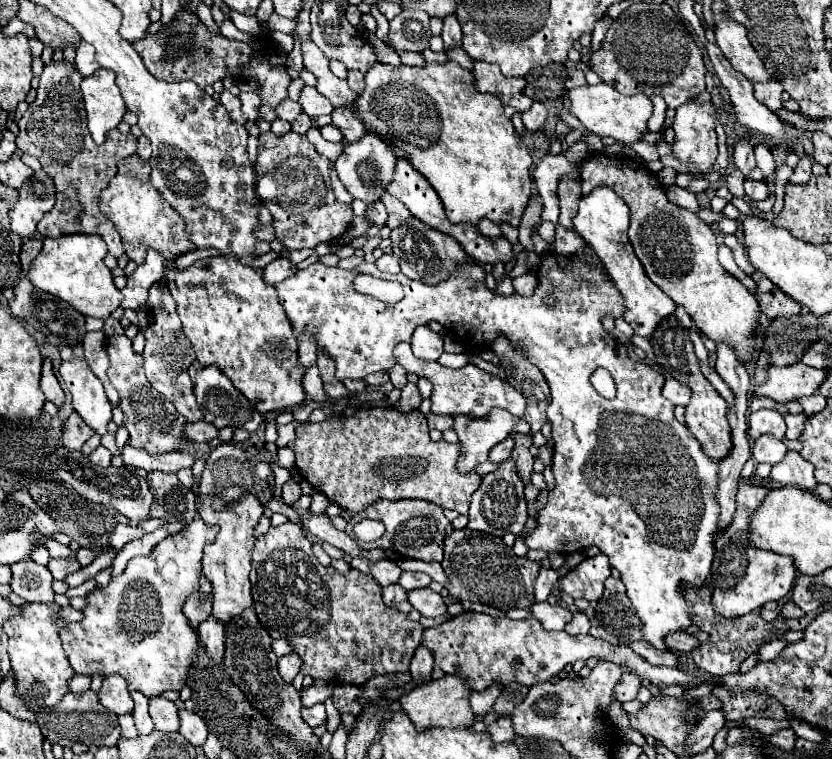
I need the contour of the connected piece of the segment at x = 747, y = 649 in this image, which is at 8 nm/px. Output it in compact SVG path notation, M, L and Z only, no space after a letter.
M704 585L702 589L688 589L686 597L692 601L692 609L690 609L690 617L694 621L694 625L698 625L698 629L706 631L710 635L708 643L700 643L696 649L692 649L692 659L698 665L700 671L714 675L714 677L722 677L728 673L736 673L742 665L742 661L746 657L750 657L752 653L758 651L758 647L762 645L764 637L770 635L772 631L772 623L766 623L760 617L760 611L756 613L748 613L744 617L734 617L734 619L726 619L720 617L710 603L710 587Z

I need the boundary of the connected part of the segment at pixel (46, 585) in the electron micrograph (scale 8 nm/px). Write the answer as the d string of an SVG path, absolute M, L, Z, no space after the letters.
M32 559L18 561L10 565L12 569L12 591L18 593L28 603L52 603L52 575L44 565L34 563Z

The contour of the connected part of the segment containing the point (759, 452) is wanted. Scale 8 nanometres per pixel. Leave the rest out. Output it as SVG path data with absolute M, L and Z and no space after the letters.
M762 435L756 439L754 443L754 449L752 449L752 455L758 463L780 463L786 455L786 447L782 441L778 441L776 437L772 435Z

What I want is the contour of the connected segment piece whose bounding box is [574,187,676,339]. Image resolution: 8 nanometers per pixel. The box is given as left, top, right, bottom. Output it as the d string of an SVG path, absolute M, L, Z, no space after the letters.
M596 187L590 195L582 197L578 215L574 217L576 233L592 247L592 251L604 265L608 277L624 297L624 321L634 329L636 335L652 339L654 329L666 317L674 315L676 303L670 297L664 297L664 293L660 293L660 289L656 289L656 285L648 281L648 275L644 273L644 267L634 255L632 245L628 245L628 223L628 205L620 197L616 197L610 187Z

